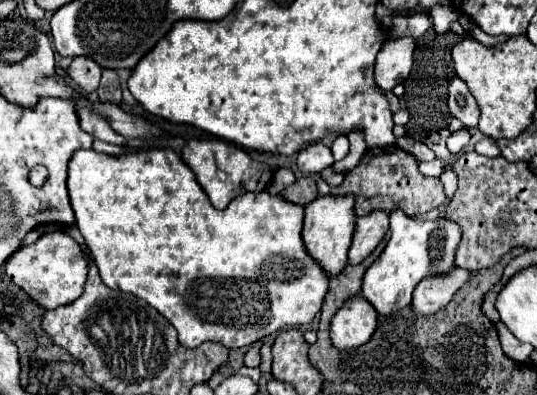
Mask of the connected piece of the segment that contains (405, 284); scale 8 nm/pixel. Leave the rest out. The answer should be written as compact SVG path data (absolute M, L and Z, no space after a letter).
M403 210L391 212L391 240L381 256L369 266L363 278L363 296L379 314L391 314L411 304L415 286L429 276L449 274L455 268L455 252L461 242L461 226L449 218L419 220L407 216Z

